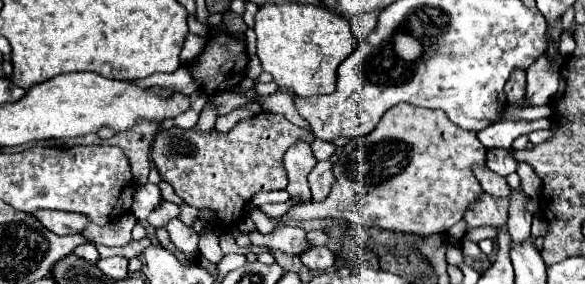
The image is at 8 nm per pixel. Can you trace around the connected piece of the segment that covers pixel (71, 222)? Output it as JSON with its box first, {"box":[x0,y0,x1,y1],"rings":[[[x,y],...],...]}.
{"box":[31,209,89,235],"rings":[[[37,209],[31,213],[37,221],[41,221],[49,231],[57,233],[57,235],[71,235],[71,233],[79,233],[85,225],[89,225],[89,221],[85,221],[85,217],[81,217],[81,213],[61,213],[61,211],[45,211],[45,209]]]}

